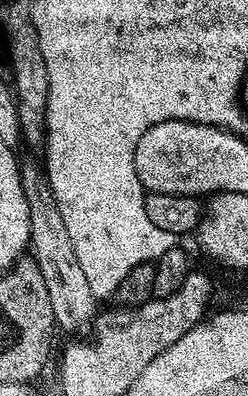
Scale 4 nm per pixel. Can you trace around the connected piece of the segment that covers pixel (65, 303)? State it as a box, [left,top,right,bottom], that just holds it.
[20,162,98,335]

